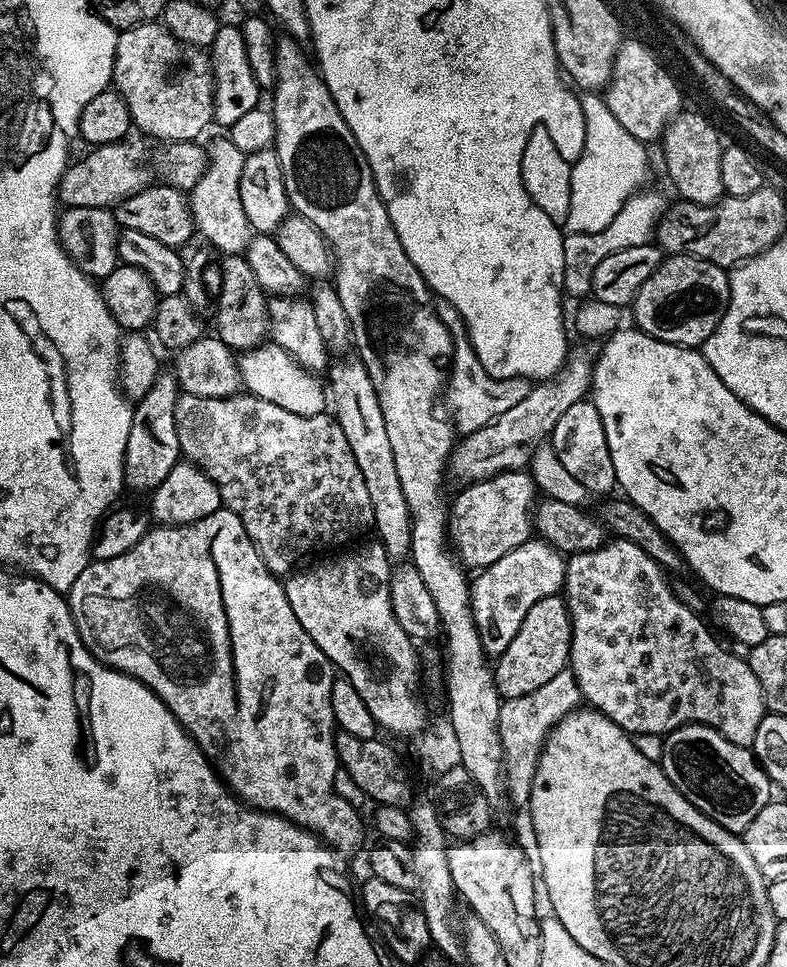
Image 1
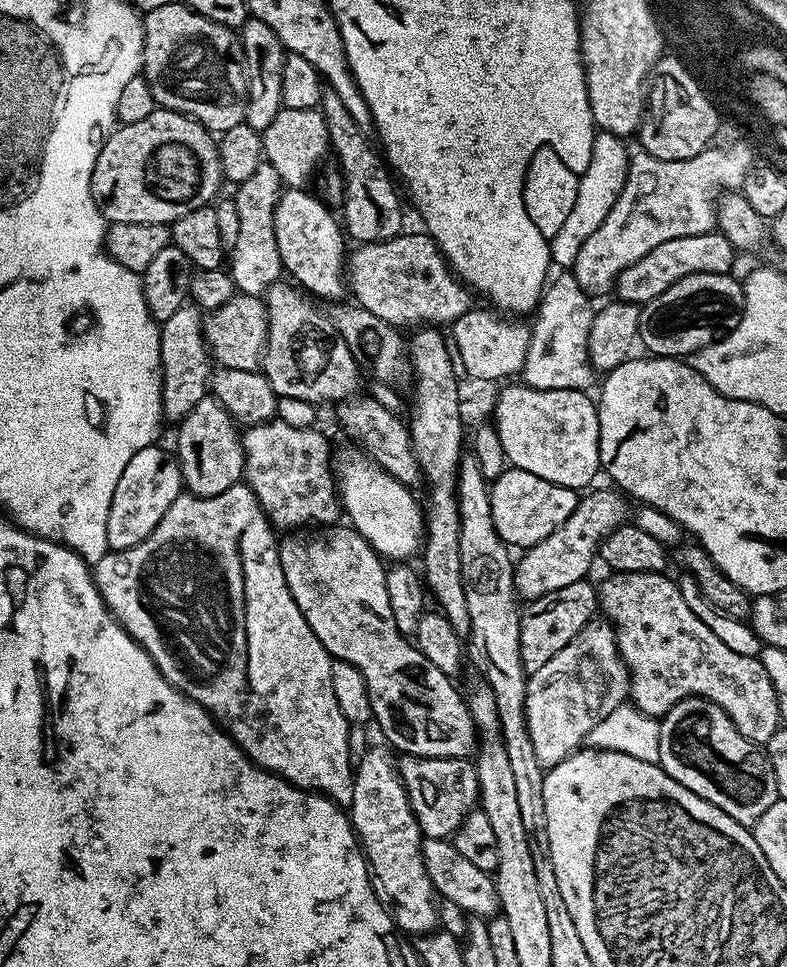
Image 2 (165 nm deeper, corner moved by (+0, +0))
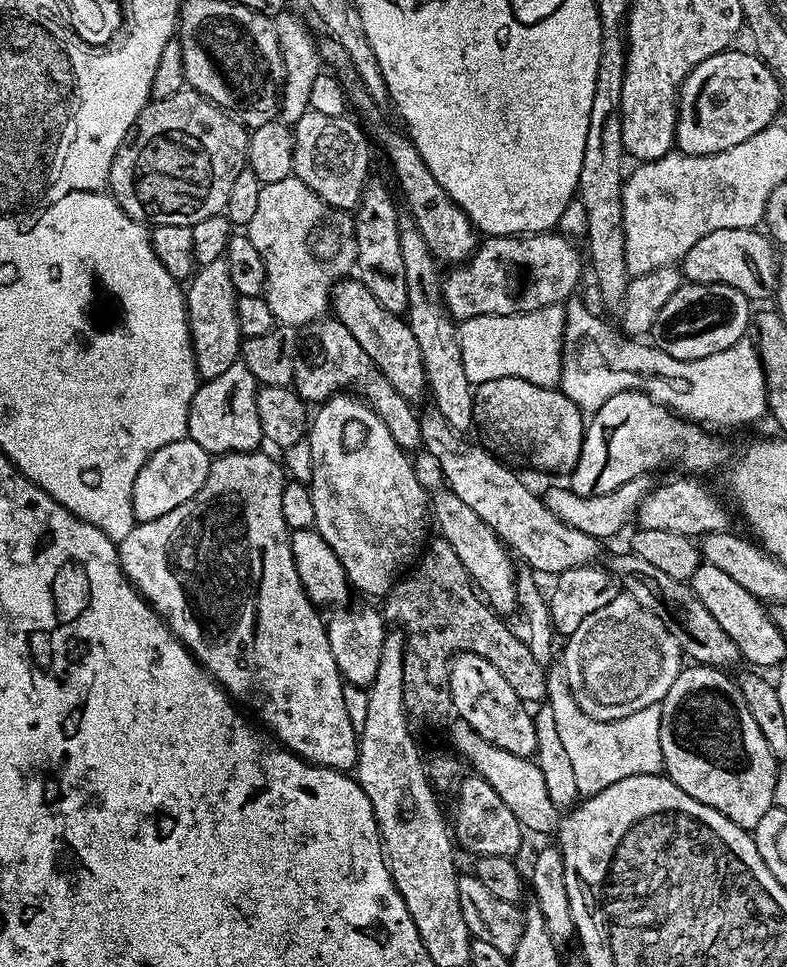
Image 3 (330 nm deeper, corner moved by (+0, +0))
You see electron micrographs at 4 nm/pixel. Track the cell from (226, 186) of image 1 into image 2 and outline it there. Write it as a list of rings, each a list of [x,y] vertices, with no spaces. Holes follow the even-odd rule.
[[[262,162],[246,182],[235,189],[234,199],[238,210],[238,242],[230,250],[230,275],[233,285],[245,296],[260,296],[268,287],[281,279],[282,265],[278,244],[274,238],[274,210],[280,199],[282,183],[278,171]]]

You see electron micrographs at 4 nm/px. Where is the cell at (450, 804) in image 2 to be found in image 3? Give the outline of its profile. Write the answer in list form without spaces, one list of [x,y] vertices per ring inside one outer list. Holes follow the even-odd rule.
[[[468,774],[459,781],[460,797],[456,800],[456,824],[454,820],[454,840],[457,845],[460,844],[466,851],[472,852],[473,857],[478,856],[510,856],[515,857],[516,851],[524,844],[525,829],[518,822],[518,818],[514,814],[514,810],[510,810],[510,806],[506,806],[506,802],[502,802],[500,797],[501,789],[494,786],[492,780],[483,780],[481,776]]]

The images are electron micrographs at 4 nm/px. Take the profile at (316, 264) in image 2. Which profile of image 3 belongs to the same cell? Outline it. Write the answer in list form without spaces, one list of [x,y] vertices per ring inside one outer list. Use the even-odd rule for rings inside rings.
[[[358,278],[342,279],[332,287],[330,308],[335,319],[340,320],[350,334],[354,334],[358,346],[370,354],[374,366],[382,370],[386,382],[390,382],[402,398],[416,402],[420,395],[425,395],[428,379],[422,366],[422,350],[418,350],[418,338],[414,338],[414,330],[410,330],[403,315],[383,308],[378,298],[374,298],[374,294],[370,294]]]

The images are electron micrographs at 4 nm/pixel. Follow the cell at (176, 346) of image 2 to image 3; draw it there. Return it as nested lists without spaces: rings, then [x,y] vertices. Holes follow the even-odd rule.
[[[227,259],[201,264],[186,284],[188,329],[194,350],[196,374],[201,381],[218,378],[240,360],[242,337],[236,313],[237,290],[230,278]]]

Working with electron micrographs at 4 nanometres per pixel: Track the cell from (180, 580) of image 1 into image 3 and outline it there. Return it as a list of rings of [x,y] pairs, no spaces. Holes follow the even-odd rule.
[[[264,450],[255,452],[226,452],[217,455],[209,466],[209,477],[205,485],[189,501],[183,502],[168,514],[163,514],[156,521],[137,523],[126,534],[126,538],[118,541],[120,569],[128,581],[136,587],[136,591],[144,600],[152,605],[155,612],[168,623],[168,628],[182,641],[192,656],[214,677],[217,684],[232,697],[237,705],[243,706],[249,713],[256,712],[255,719],[289,752],[310,764],[319,764],[321,768],[332,768],[336,772],[351,773],[356,766],[358,751],[358,734],[350,722],[343,702],[344,681],[334,662],[334,654],[330,654],[328,629],[325,621],[320,621],[317,605],[308,599],[302,582],[298,578],[298,570],[292,553],[290,527],[284,521],[284,480],[286,472],[281,461],[267,456]]]

